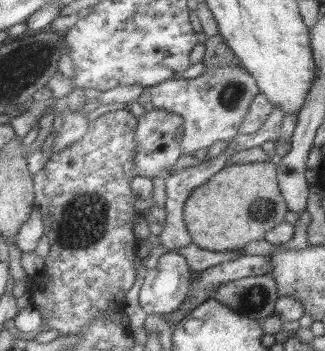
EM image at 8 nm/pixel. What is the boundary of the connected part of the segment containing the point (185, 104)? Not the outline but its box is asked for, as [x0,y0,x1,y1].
[144,64,259,160]

